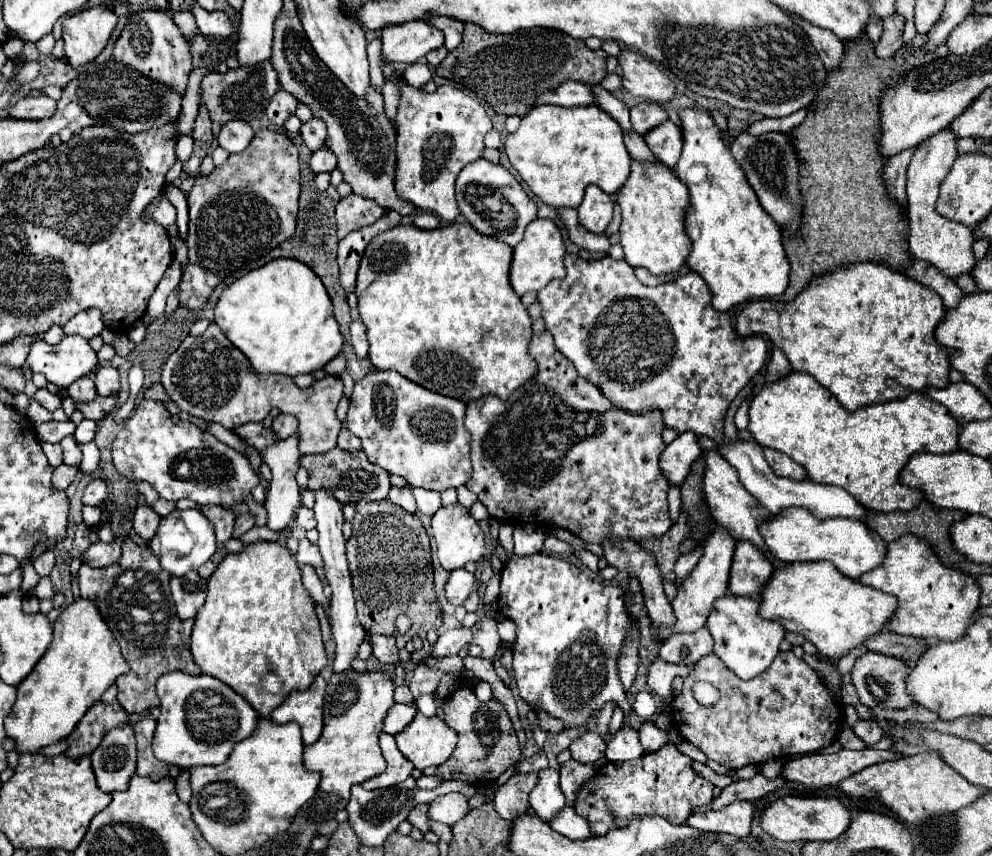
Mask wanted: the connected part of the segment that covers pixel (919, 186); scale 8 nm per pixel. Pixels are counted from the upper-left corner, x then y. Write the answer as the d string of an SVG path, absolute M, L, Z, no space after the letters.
M951 128L939 130L929 136L913 154L909 170L907 170L907 198L909 198L909 250L915 258L927 260L937 266L949 278L955 278L963 272L971 272L975 266L975 256L971 252L971 244L975 242L971 228L961 222L947 220L935 214L935 202L939 194L939 182L947 176L951 160L957 154L957 136Z

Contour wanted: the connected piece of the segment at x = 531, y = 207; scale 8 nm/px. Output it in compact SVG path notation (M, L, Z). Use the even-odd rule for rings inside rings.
M475 160L469 162L457 176L455 182L455 194L457 194L457 204L461 208L461 214L465 216L465 220L479 230L481 234L489 234L499 238L501 242L509 244L511 248L521 240L525 226L537 218L537 206L535 202L523 192L521 184L511 176L511 172L507 168L503 168L501 164L491 164L487 160ZM487 192L497 192L501 196L501 202L505 204L505 212L491 212L491 208L485 206L485 194Z

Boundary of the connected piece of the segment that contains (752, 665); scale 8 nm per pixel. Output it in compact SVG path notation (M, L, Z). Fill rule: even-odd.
M723 596L719 598L707 618L707 630L713 636L713 654L739 678L749 680L765 672L775 656L779 654L779 644L785 636L779 622L759 618L759 600L749 596Z

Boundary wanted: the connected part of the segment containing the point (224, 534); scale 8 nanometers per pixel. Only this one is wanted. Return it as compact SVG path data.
M197 506L197 510L201 510L211 520L211 524L215 526L217 544L227 542L233 536L233 526L235 526L237 514L231 508L223 508L223 506Z

